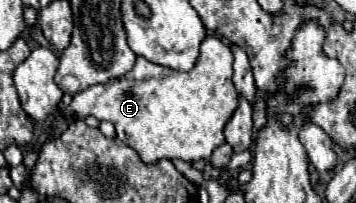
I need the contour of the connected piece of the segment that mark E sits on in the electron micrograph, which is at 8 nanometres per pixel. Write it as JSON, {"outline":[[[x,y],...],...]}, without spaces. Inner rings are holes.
{"outline":[[[211,35],[201,43],[201,55],[189,73],[179,73],[155,65],[145,57],[137,57],[135,67],[123,77],[111,79],[103,85],[93,85],[73,95],[73,101],[55,113],[49,139],[61,137],[71,119],[93,115],[99,121],[111,121],[117,137],[131,145],[147,165],[161,159],[183,159],[187,163],[201,159],[207,161],[211,153],[225,143],[223,127],[239,105],[239,95],[231,81],[231,65],[233,55],[229,45]]]}

